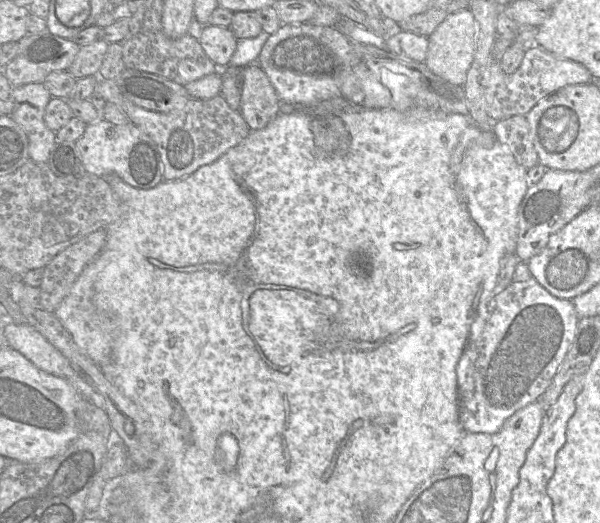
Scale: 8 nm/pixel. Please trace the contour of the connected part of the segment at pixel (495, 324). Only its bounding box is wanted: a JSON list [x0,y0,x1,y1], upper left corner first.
[456,277,578,433]

